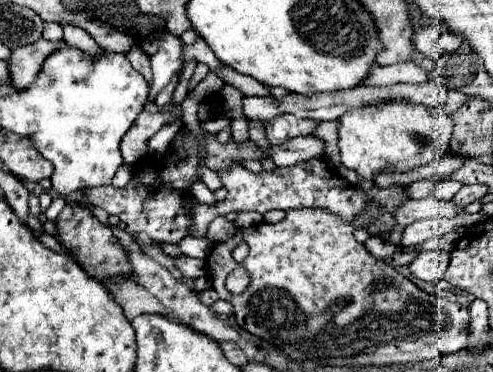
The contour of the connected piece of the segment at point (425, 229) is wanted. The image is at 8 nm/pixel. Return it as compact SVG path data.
M461 217L455 219L421 219L405 227L403 231L403 245L411 247L417 243L423 243L433 237L441 237L449 231L453 231L457 225L461 225Z

